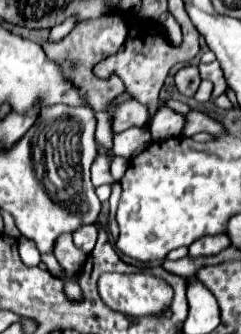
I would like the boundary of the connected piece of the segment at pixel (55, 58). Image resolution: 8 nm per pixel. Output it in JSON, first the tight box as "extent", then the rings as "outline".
{"extent":[44,16,126,112],"outline":[[[108,16],[108,18],[96,18],[96,20],[84,20],[80,22],[62,42],[58,44],[44,44],[44,52],[48,54],[48,58],[52,62],[58,62],[58,66],[62,68],[62,76],[68,76],[68,82],[72,82],[74,88],[78,88],[80,96],[84,98],[84,102],[94,110],[94,112],[102,112],[108,110],[108,106],[116,100],[116,96],[124,94],[126,88],[118,78],[108,78],[108,80],[98,80],[92,74],[92,68],[96,62],[116,54],[116,50],[124,44],[126,40],[126,26],[122,22],[120,16]]]}

